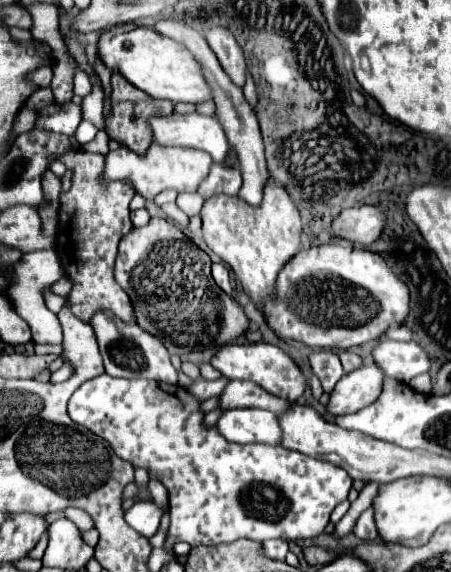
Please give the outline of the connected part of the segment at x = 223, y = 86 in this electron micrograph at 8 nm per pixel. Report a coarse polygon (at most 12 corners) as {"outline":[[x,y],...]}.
{"outline":[[158,19],[154,31],[194,53],[216,117],[238,155],[238,197],[260,207],[268,169],[254,111],[200,31]]}

